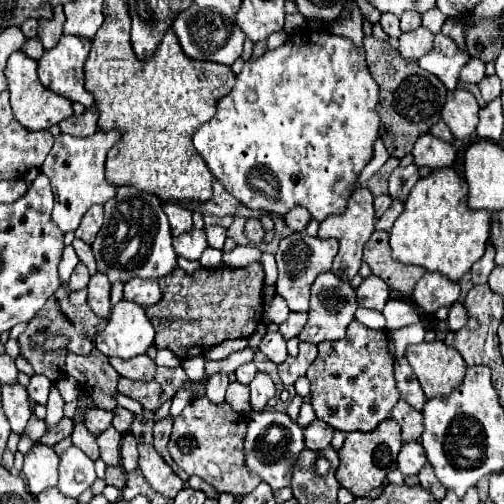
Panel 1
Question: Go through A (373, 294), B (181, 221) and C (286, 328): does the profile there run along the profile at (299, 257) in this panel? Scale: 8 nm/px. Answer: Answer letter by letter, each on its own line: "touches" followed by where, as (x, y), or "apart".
A: apart
B: apart
C: touches (298, 312)

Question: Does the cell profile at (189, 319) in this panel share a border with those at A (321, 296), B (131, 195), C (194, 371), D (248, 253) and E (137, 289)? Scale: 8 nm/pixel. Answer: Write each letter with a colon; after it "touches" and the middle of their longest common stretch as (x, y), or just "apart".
A: apart
B: touches (168, 275)
C: touches (192, 357)
D: touches (241, 267)
E: touches (159, 298)

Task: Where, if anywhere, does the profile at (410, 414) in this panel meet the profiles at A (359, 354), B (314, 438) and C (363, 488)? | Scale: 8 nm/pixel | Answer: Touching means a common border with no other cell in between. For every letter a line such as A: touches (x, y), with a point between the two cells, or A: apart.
A: touches (393, 407)
B: apart
C: touches (399, 427)

